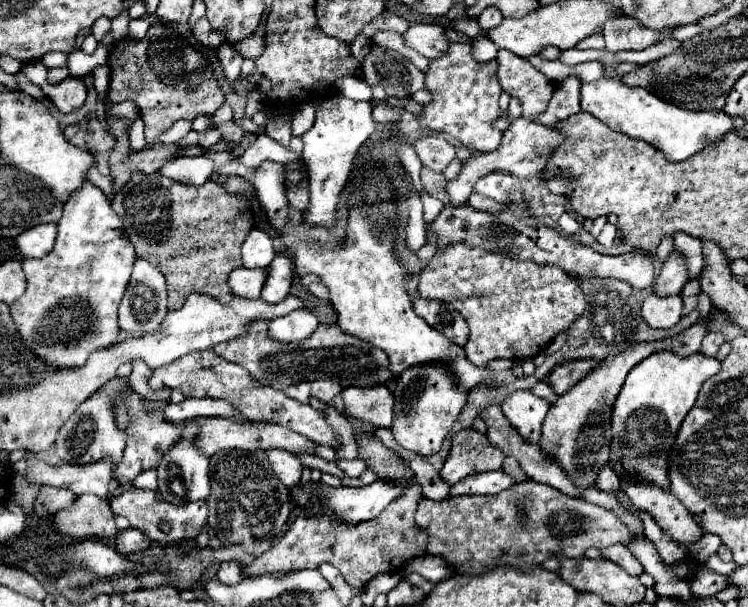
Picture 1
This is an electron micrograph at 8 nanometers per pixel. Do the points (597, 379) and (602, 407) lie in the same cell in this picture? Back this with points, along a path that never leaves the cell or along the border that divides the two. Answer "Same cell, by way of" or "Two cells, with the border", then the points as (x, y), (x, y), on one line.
Same cell, by way of (597, 393)

